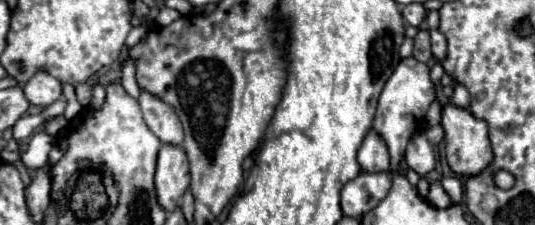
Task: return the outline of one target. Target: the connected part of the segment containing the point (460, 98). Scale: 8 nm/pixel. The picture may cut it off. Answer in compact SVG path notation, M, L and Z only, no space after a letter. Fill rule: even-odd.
M457 84L457 86L455 86L455 94L453 94L451 102L453 102L455 106L459 106L459 108L467 108L467 106L469 106L469 102L471 102L471 96L469 96L467 88L463 88L461 84Z

